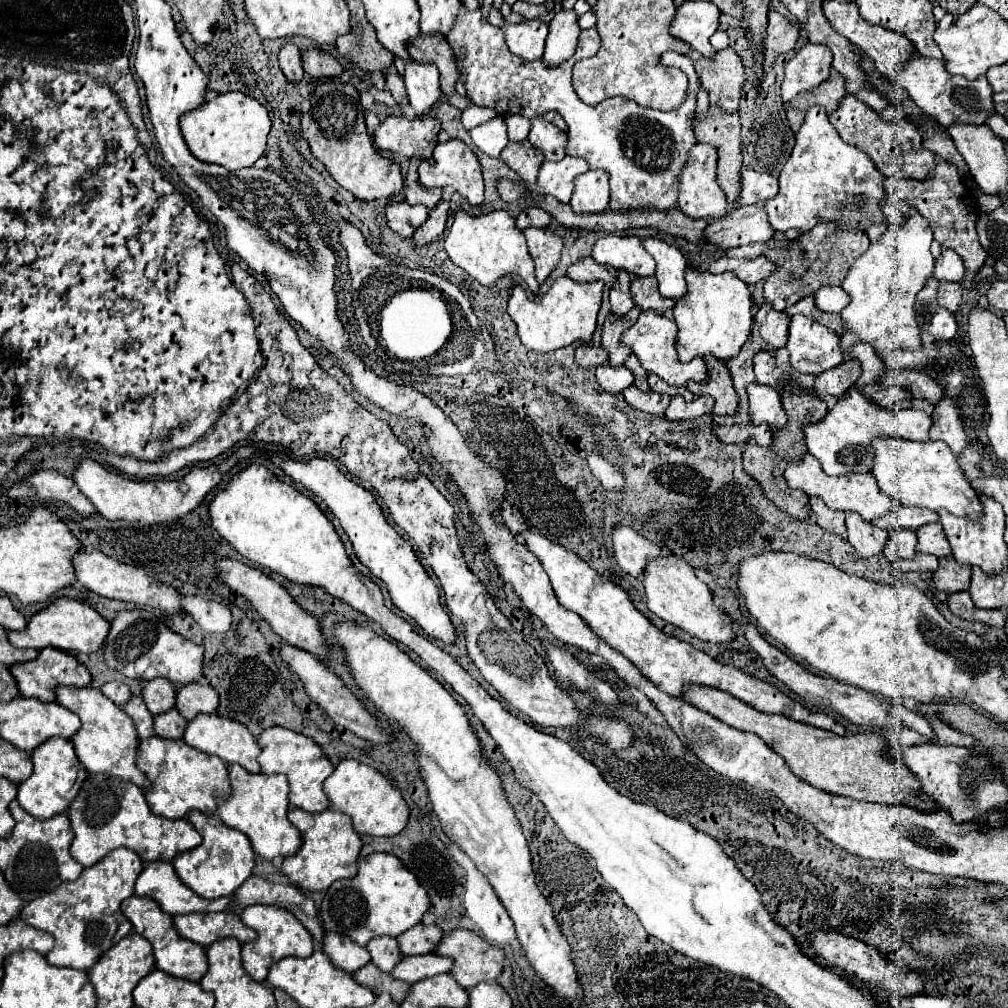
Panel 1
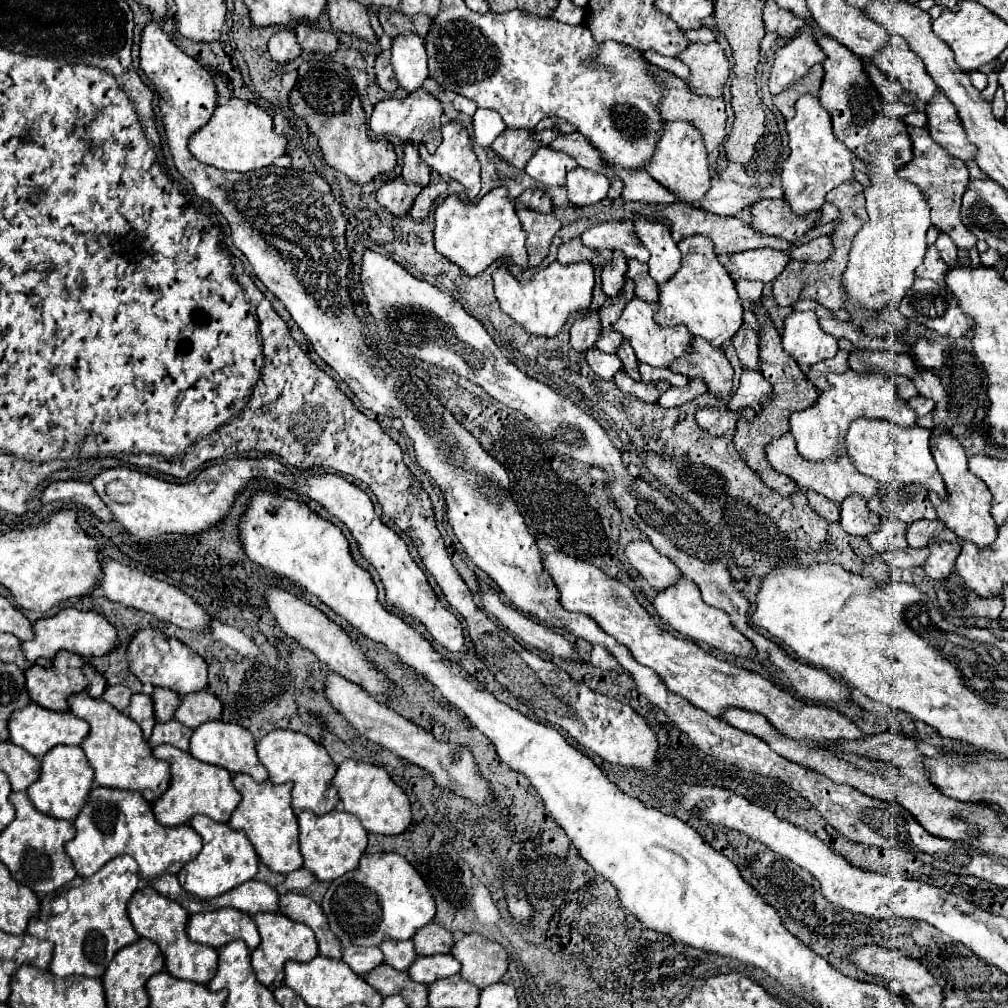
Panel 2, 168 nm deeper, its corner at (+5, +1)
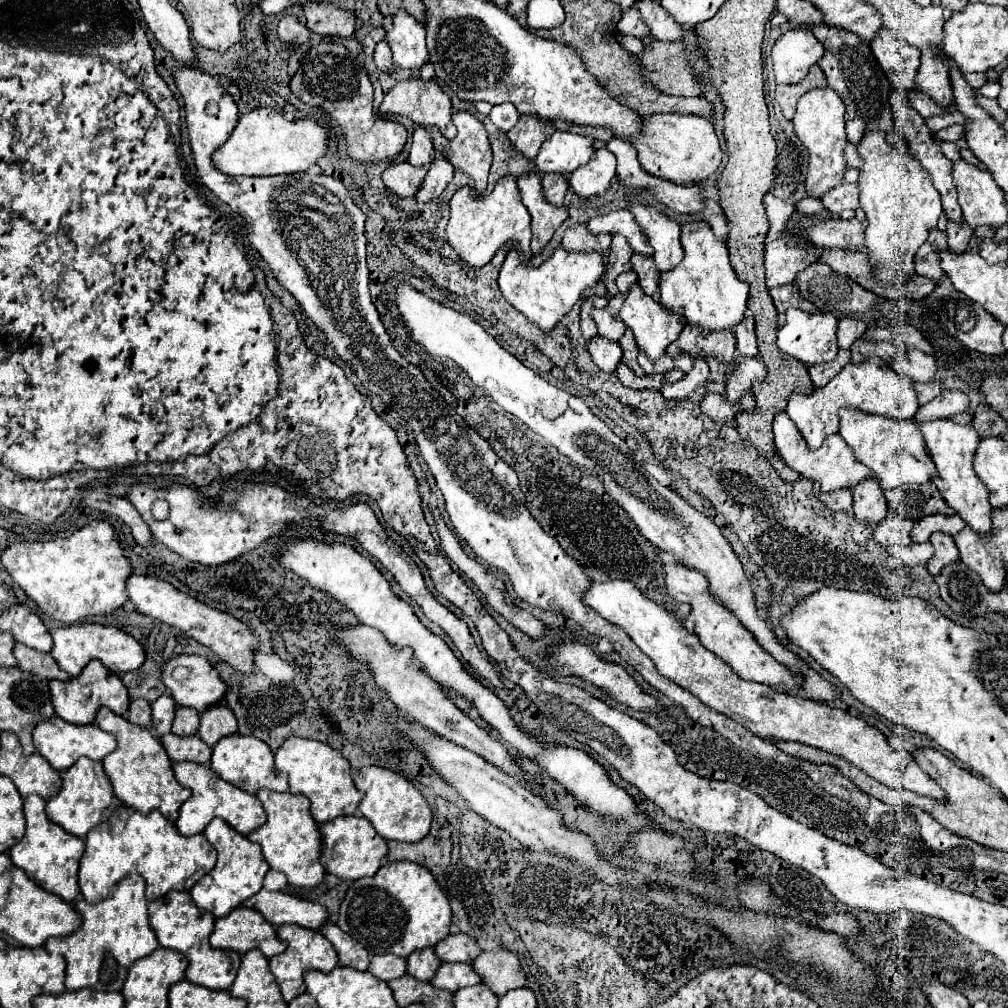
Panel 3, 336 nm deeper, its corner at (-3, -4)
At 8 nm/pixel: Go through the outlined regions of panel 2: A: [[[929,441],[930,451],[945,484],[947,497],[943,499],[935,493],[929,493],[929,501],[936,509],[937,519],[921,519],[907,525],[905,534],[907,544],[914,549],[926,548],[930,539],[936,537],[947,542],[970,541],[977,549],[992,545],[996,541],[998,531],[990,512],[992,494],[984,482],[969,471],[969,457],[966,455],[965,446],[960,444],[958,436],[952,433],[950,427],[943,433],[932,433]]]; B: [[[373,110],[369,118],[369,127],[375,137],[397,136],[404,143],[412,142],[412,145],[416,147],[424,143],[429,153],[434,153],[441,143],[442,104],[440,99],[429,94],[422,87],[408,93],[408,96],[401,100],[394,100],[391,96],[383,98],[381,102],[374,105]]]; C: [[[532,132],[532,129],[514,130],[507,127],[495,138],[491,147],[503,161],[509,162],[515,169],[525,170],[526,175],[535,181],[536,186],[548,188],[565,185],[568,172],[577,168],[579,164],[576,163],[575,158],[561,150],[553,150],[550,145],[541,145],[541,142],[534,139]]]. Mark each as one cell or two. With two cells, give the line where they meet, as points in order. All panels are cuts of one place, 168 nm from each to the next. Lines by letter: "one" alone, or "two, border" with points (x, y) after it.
A: two, border (937, 519), (946, 525), (959, 540)
B: one
C: two, border (540, 144), (525, 164), (525, 169)

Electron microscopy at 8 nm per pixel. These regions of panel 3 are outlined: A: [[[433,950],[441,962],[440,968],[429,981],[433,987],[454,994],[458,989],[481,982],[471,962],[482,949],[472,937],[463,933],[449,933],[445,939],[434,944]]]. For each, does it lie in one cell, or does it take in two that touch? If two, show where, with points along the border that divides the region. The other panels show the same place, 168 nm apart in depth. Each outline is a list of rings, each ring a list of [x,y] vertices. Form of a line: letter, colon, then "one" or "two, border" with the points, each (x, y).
A: two, border (441, 962), (461, 961), (470, 964)

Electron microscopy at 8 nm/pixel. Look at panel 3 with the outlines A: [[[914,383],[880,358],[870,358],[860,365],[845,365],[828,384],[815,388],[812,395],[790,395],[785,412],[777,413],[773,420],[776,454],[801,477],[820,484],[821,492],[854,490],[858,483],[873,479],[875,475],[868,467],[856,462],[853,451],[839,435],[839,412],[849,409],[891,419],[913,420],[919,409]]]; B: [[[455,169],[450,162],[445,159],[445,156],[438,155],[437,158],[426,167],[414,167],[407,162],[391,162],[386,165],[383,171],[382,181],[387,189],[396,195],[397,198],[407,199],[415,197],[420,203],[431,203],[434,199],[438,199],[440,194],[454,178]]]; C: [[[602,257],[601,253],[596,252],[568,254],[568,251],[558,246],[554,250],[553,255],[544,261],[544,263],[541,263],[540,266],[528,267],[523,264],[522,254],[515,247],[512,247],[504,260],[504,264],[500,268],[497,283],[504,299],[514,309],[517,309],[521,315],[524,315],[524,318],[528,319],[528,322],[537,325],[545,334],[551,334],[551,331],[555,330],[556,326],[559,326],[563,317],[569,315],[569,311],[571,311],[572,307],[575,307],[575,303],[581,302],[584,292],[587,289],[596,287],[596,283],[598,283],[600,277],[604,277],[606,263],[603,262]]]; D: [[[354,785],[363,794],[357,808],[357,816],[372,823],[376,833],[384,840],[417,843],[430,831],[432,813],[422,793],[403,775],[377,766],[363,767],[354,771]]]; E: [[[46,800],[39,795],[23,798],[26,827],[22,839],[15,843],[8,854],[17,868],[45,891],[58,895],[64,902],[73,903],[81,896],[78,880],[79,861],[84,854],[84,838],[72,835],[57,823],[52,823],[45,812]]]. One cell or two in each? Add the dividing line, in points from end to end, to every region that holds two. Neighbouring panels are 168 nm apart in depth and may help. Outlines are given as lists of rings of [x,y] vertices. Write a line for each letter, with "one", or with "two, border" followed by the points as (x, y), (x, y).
A: two, border (784, 412), (799, 431), (803, 441), (812, 449), (817, 448), (831, 434), (838, 434)
B: two, border (429, 166), (422, 181), (415, 196)
C: one
D: one
E: one

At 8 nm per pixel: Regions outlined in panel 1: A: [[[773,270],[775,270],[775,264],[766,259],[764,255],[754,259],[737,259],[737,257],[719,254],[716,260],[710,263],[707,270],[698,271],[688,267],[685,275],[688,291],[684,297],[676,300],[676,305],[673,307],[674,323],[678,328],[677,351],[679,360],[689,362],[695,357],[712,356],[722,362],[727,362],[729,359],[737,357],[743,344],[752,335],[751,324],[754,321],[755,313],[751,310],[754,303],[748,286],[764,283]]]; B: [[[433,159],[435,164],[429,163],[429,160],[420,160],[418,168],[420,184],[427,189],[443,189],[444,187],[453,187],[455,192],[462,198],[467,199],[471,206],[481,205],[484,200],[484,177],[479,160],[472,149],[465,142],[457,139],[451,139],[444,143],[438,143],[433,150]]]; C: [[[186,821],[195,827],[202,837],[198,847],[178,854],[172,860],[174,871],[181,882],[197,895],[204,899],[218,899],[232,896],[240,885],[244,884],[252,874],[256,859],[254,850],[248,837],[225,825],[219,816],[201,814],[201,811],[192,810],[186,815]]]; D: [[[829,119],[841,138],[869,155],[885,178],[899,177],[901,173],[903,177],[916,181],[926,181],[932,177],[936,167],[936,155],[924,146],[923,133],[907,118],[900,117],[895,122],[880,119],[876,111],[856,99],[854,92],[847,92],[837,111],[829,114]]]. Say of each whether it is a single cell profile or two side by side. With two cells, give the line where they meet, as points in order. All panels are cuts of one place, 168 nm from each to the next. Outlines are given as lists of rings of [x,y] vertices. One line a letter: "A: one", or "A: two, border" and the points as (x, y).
A: two, border (707, 270), (713, 273), (730, 271), (747, 286)
B: one
C: one
D: one

